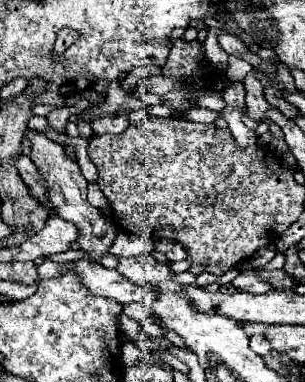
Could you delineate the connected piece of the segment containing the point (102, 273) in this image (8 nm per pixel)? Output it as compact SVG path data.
M90 259L72 261L72 269L94 295L106 297L118 303L142 303L150 307L156 301L156 291L148 285L134 285L120 277L116 269L106 269Z

